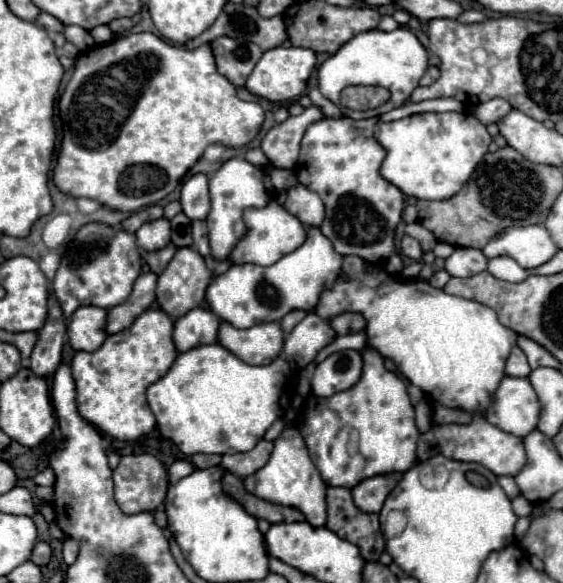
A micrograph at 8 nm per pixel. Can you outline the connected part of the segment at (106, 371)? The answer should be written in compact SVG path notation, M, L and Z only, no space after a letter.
M148 309L130 329L116 333L112 339L108 335L98 351L78 351L72 359L72 377L76 381L80 415L120 441L134 441L150 433L156 427L156 419L146 403L146 389L166 375L178 355L172 331L174 321L164 311Z

